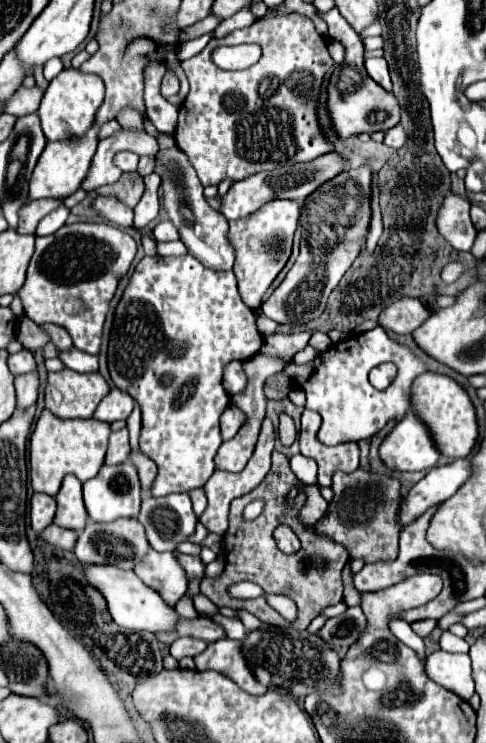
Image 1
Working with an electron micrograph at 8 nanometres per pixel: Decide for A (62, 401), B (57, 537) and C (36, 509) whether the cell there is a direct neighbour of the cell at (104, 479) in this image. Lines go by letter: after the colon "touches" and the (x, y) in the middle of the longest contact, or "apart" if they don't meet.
A: apart
B: apart
C: apart

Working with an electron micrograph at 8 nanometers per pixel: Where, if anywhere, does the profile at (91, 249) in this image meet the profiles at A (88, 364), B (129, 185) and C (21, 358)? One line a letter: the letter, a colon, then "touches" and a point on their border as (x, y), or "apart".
A: touches (84, 351)
B: apart
C: apart

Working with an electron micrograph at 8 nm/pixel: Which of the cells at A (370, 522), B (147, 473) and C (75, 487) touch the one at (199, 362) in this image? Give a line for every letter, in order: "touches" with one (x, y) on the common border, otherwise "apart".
A: apart
B: touches (157, 470)
C: apart

